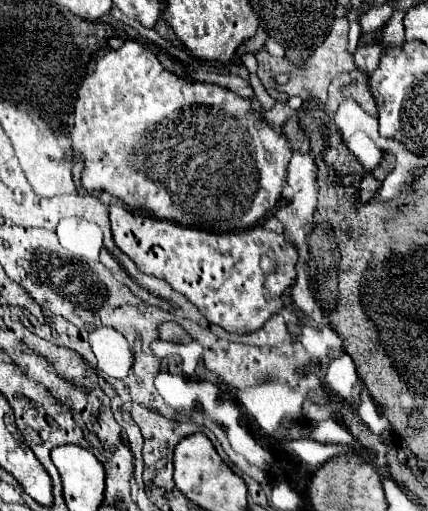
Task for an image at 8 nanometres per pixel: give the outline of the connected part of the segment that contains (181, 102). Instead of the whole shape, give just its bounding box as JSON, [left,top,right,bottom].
[70,41,292,233]

